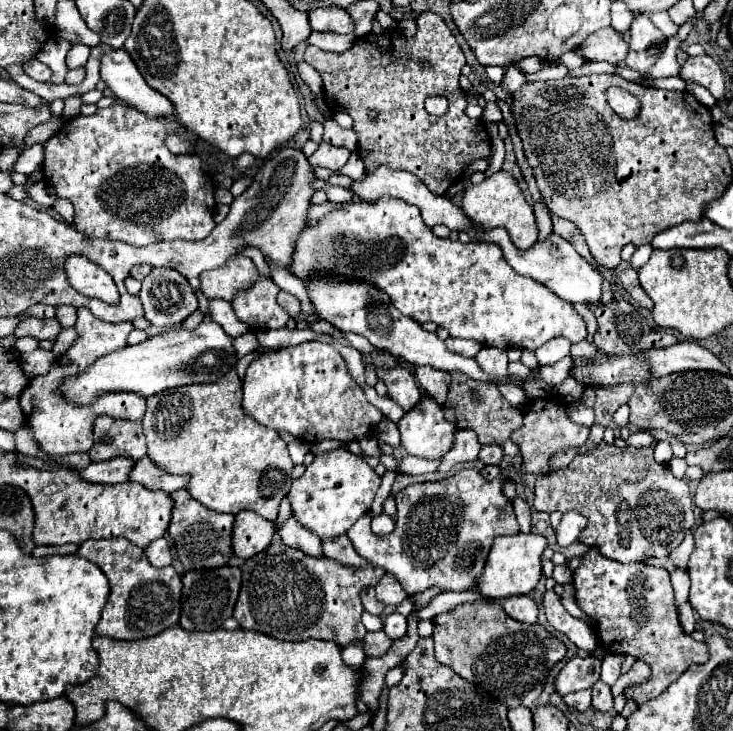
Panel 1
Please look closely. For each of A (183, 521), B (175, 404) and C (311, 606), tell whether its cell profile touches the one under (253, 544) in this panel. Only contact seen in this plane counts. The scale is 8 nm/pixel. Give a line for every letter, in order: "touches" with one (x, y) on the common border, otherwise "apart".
A: touches (231, 536)
B: touches (255, 513)
C: touches (261, 551)

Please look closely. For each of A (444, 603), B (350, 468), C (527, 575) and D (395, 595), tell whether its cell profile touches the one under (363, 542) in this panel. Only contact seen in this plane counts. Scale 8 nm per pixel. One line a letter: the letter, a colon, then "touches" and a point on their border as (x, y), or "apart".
A: touches (456, 590)
B: touches (356, 520)
C: touches (488, 554)
D: touches (399, 582)

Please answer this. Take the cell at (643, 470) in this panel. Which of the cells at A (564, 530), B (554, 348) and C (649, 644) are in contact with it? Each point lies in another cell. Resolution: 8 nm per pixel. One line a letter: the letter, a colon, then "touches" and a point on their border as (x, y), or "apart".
A: touches (582, 517)
B: apart
C: touches (613, 559)

